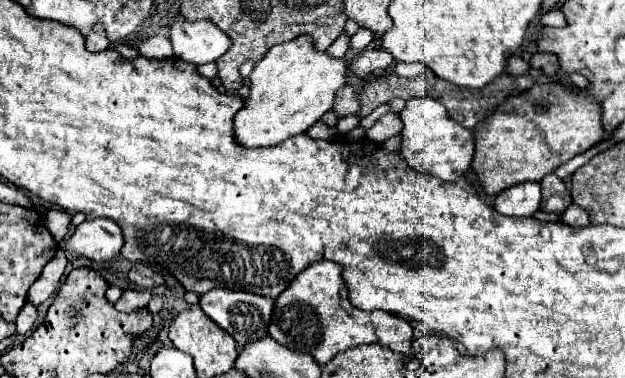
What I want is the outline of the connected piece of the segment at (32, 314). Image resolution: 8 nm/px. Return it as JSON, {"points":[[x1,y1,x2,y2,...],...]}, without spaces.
{"points":[[26,302,26,304,24,304,24,308,20,310,18,318,16,318,18,334,26,334,26,332,30,332,30,330,32,330,32,326,34,326,34,322,36,322,36,318,38,318,38,306,34,306,34,304]]}

